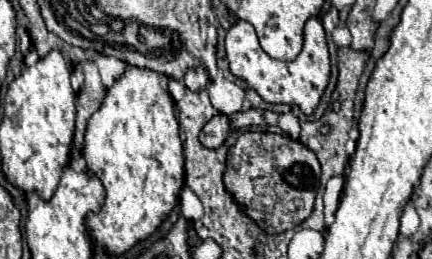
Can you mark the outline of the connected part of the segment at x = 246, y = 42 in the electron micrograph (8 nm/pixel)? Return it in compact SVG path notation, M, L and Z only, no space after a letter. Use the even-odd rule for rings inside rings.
M310 18L304 26L304 44L302 52L292 60L274 60L270 58L258 44L256 32L252 24L246 20L238 20L226 32L226 56L230 62L230 72L244 80L250 88L258 92L258 96L270 104L288 104L298 106L304 114L312 114L328 86L330 80L330 54L326 46L326 34L320 18Z

